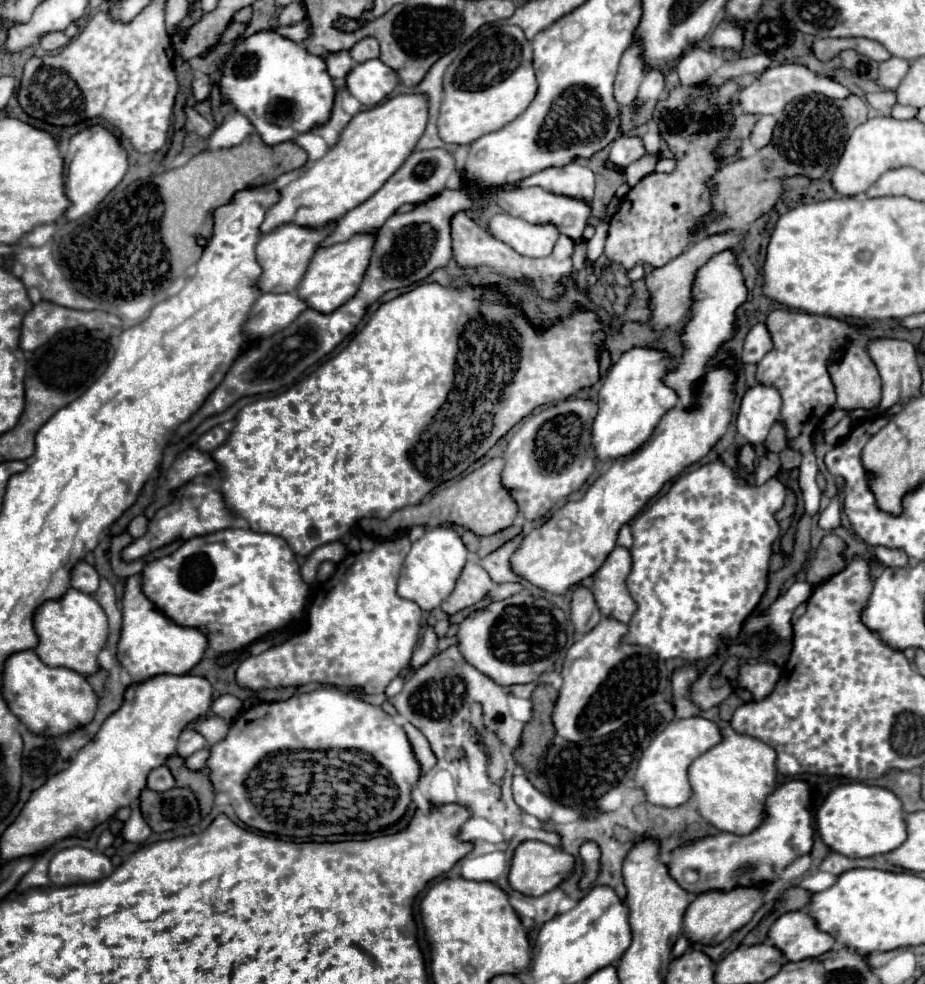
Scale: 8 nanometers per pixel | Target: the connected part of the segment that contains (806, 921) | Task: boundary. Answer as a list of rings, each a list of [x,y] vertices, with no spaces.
[[[794,910],[780,916],[770,928],[770,940],[790,962],[818,958],[834,946],[834,936],[822,932],[808,910]]]

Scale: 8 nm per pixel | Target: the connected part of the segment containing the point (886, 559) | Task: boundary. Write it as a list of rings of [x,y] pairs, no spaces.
[[[876,546],[874,554],[884,566],[900,566],[900,568],[908,566],[908,556],[902,550],[890,550],[884,546]]]

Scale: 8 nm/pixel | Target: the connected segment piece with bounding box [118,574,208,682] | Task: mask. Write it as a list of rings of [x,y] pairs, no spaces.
[[[134,574],[126,580],[126,592],[122,600],[122,636],[118,642],[118,660],[134,682],[152,678],[156,674],[186,674],[204,656],[208,640],[198,628],[182,628],[168,620],[142,592],[142,576]]]

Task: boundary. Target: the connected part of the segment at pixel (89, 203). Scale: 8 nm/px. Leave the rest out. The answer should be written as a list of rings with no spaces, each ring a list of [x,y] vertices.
[[[96,124],[90,128],[84,128],[82,132],[74,134],[68,144],[68,152],[64,156],[64,190],[70,200],[70,208],[66,210],[66,220],[78,220],[80,216],[94,210],[110,190],[118,186],[118,182],[124,178],[128,170],[128,152],[122,146],[122,142],[112,134],[110,128]]]

